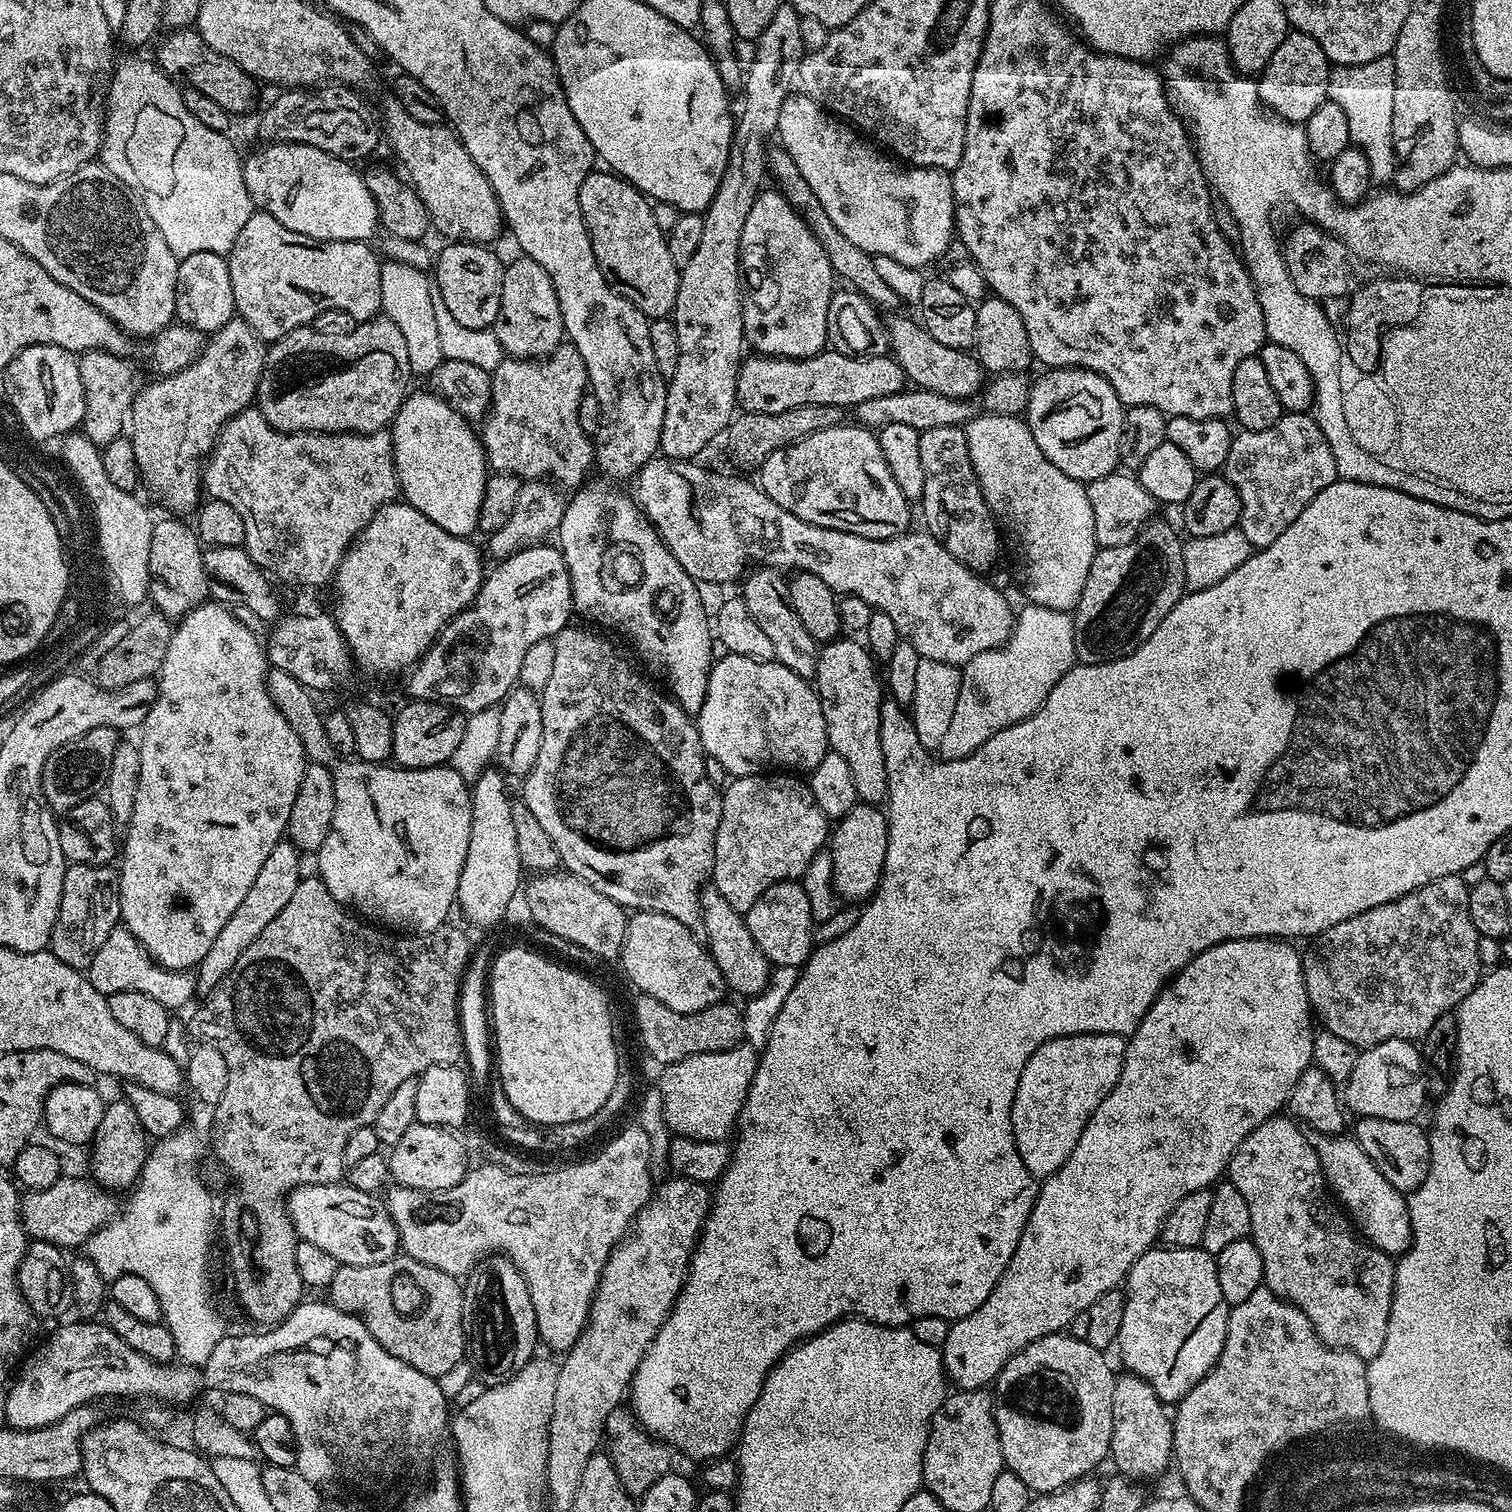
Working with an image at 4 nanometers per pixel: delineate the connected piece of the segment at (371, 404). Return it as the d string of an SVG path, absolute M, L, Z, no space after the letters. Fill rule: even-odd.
M383 314L352 327L356 328L350 329L349 332L319 332L316 326L305 326L296 328L294 331L286 333L282 339L273 340L267 345L254 404L260 409L262 418L266 418L266 422L270 422L270 426L274 426L280 432L356 432L359 436L365 436L371 432L385 431L391 425L402 402L410 395L408 379L413 379L414 376L410 370L410 353L406 350L406 342L402 338L401 332L398 331L398 326L394 326L394 322L390 322L388 317Z

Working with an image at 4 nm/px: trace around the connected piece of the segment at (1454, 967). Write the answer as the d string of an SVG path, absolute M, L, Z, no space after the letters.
M1463 875L1438 878L1418 890L1407 892L1405 896L1400 896L1397 900L1391 900L1382 906L1374 906L1362 914L1354 914L1354 918L1346 918L1346 922L1338 922L1338 926L1330 926L1330 930L1326 930L1311 941L1312 949L1309 950L1308 956L1306 952L1303 957L1304 981L1306 982L1308 1003L1312 1006L1315 1019L1319 1023L1320 1020L1324 1023L1321 1024L1323 1031L1338 1034L1338 1038L1350 1042L1357 1050L1373 1048L1387 1040L1420 1042L1423 1041L1426 1030L1430 1030L1430 1026L1434 1026L1434 1018L1459 1008L1466 998L1466 994L1470 994L1470 990L1474 990L1482 979L1482 965L1478 956L1478 942L1481 937L1478 930L1474 930L1474 922L1470 922L1469 885L1464 884L1464 879Z

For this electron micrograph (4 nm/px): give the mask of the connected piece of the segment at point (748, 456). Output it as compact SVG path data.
M802 406L780 414L739 413L728 425L724 439L731 460L742 468L759 469L776 449L785 448L818 430L835 428L843 423L844 410L836 406Z

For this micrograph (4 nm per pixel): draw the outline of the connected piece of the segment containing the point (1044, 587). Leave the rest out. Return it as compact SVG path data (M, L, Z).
M992 413L978 414L974 419L968 421L964 429L967 434L967 445L970 449L971 465L974 466L975 476L979 480L979 486L983 492L983 497L986 498L987 506L991 509L993 516L1005 528L1005 531L1007 532L1008 530L1012 536L1014 552L1018 556L1018 572L1022 580L1022 586L1028 596L1026 597L1027 601L1036 605L1046 606L1047 609L1062 610L1067 613L1075 611L1078 602L1081 600L1083 587L1086 586L1093 558L1098 551L1096 535L1094 534L1094 510L1091 509L1087 487L1081 481L1062 473L1058 466L1054 466L1046 458L1041 448L1034 442L1034 436L1030 432L1027 421L1020 416L994 415Z

